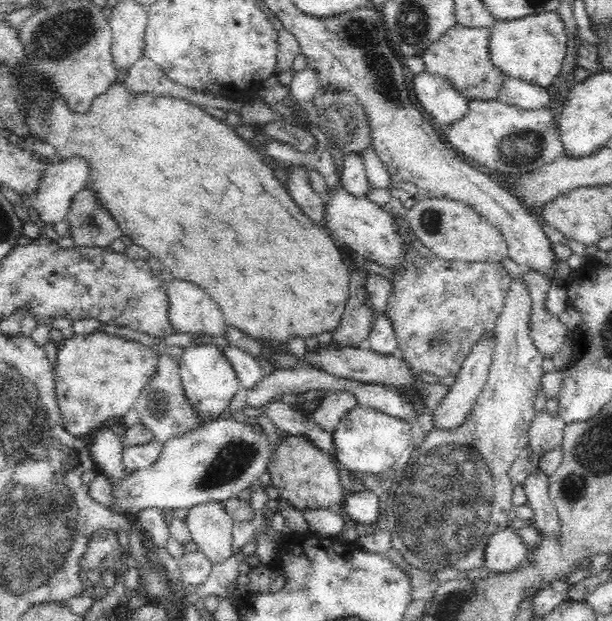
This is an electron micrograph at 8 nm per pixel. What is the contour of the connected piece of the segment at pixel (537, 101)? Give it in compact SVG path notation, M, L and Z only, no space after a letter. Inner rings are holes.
M509 77L498 100L523 110L539 110L550 106L552 96L548 87Z

